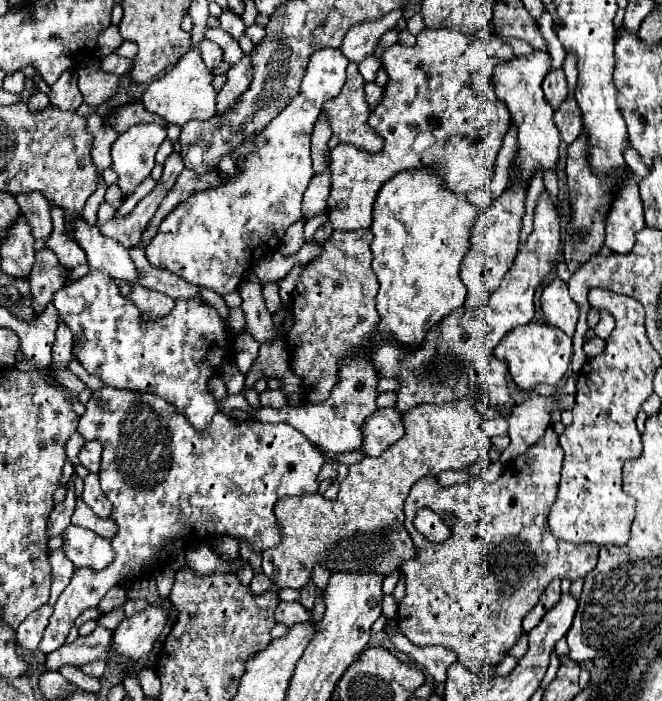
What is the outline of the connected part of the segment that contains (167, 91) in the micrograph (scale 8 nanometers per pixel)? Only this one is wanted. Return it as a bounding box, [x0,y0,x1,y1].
[142,48,216,126]

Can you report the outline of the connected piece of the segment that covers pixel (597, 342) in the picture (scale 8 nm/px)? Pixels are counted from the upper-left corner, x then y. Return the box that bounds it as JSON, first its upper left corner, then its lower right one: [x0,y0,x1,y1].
[584,336,604,356]

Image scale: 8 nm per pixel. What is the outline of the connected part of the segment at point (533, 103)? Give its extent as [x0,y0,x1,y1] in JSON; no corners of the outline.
[494,50,560,188]

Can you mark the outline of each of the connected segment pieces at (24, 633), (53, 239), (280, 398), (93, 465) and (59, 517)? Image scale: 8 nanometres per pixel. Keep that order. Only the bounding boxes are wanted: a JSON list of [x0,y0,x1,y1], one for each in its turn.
[[16,604,52,652],[46,228,86,270],[258,390,288,408],[80,442,102,474],[48,484,76,536]]

